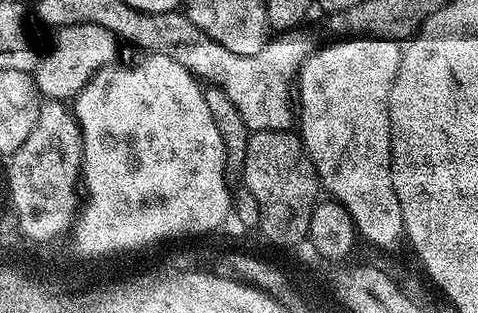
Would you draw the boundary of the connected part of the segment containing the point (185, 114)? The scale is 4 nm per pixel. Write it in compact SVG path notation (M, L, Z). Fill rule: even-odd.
M148 52L140 56L133 66L119 66L119 64L103 66L76 95L74 113L80 125L84 145L82 190L90 193L92 199L88 201L83 217L74 218L74 225L70 231L73 251L84 254L103 254L104 251L140 246L141 242L152 242L152 239L162 238L165 235L180 234L183 231L207 230L209 226L215 226L224 217L224 211L228 209L228 200L223 187L230 181L227 170L227 152L224 150L222 134L218 132L218 127L210 114L209 105L206 104L204 86L191 72L182 68L182 64L170 60L170 56Z

